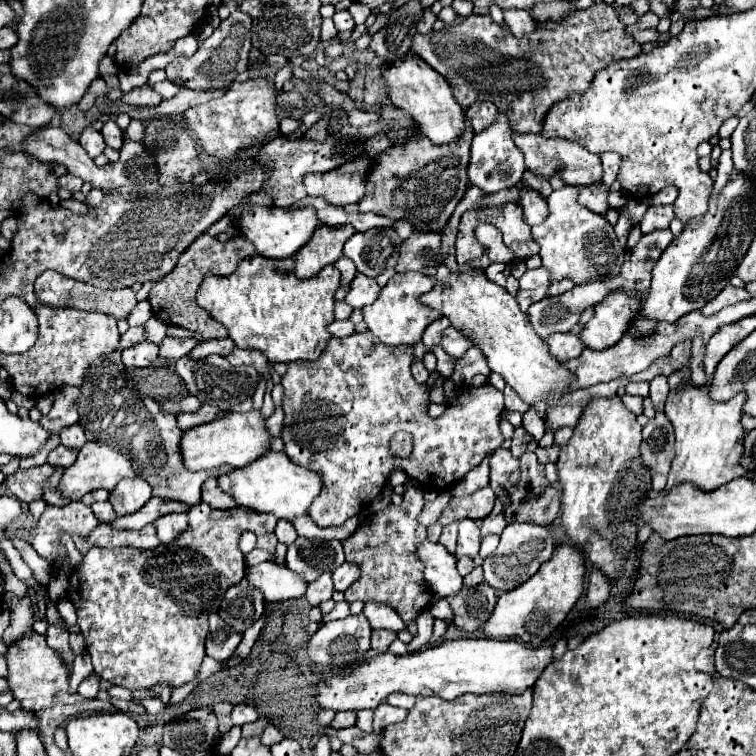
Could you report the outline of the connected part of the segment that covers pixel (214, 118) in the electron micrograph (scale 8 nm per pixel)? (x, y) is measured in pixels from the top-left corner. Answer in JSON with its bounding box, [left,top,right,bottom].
[183,78,279,160]

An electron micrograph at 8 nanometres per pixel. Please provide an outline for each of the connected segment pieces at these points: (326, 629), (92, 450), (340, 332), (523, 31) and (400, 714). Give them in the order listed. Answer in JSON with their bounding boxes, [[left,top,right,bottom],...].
[[309,614,371,666],[59,442,135,500],[329,320,355,338],[505,10,537,38],[373,704,407,734]]

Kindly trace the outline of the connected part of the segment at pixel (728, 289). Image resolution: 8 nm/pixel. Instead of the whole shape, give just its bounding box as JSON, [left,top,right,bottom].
[701,284,749,316]

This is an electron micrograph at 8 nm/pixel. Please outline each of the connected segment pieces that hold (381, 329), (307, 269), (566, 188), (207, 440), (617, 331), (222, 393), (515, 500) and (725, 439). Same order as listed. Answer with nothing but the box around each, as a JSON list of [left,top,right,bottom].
[[363,272,441,346],[293,224,355,278],[531,184,625,284],[181,410,273,470],[579,292,641,350],[175,356,259,408],[491,448,561,526],[665,384,745,492]]

